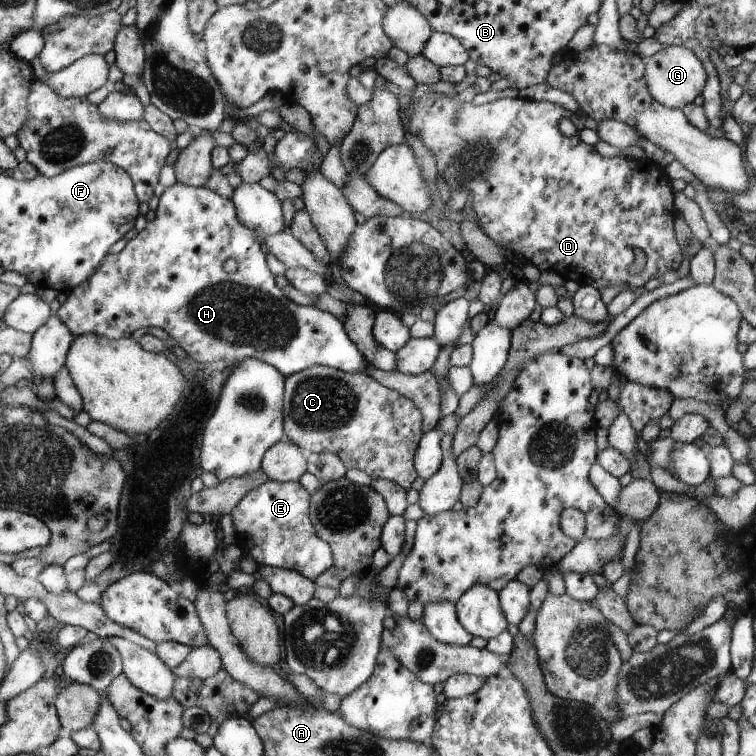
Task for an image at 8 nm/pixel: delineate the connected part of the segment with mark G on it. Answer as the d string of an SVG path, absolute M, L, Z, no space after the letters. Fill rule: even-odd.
M666 46L652 56L643 58L646 62L646 79L651 94L656 100L667 107L684 108L702 94L707 86L708 74L704 62L693 50L683 46Z

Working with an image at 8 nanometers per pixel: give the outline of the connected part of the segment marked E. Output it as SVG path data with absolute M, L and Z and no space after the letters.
M270 479L245 494L230 514L236 532L235 544L242 550L242 556L250 554L250 558L257 564L257 570L260 567L295 570L315 582L314 579L335 564L335 557L331 545L324 542L315 530L310 506L311 494L298 481L281 483Z

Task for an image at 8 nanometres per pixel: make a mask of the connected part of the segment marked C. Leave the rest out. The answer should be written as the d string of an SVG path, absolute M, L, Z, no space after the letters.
M314 365L287 376L286 405L283 406L287 439L304 453L332 453L342 459L347 469L358 468L372 480L386 479L407 491L418 476L415 452L422 440L422 414L407 396L394 388L385 387L367 374L348 373L340 369Z

